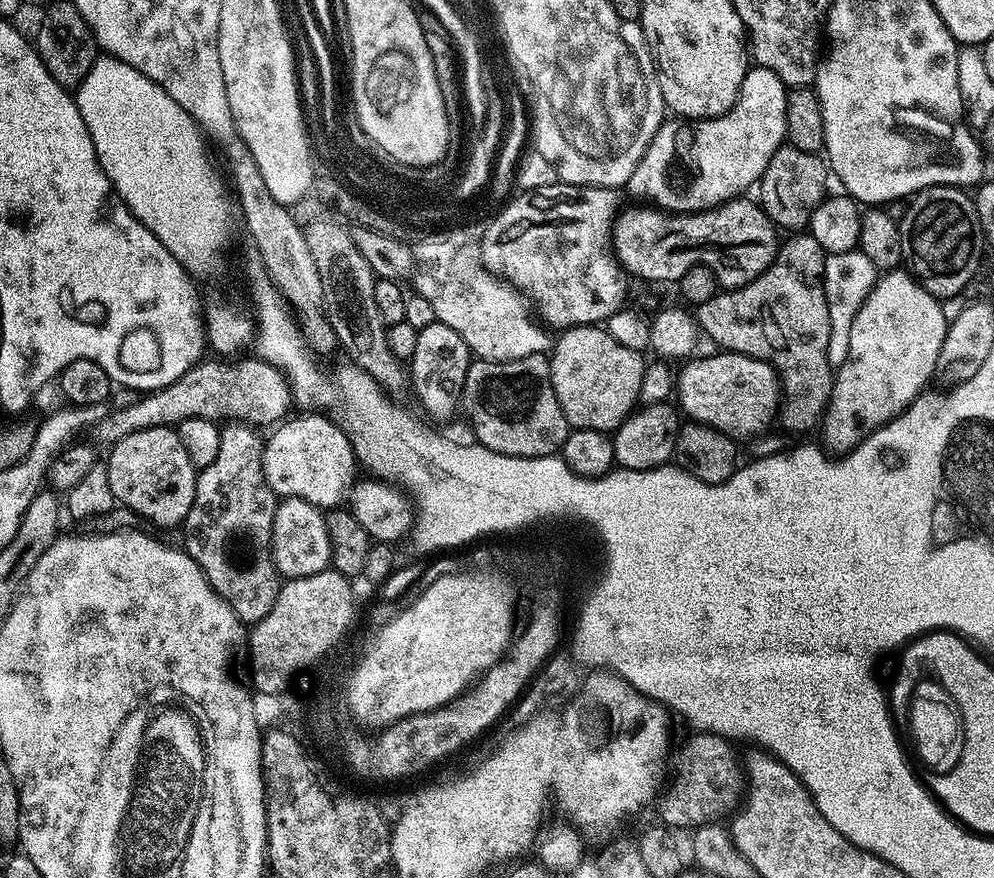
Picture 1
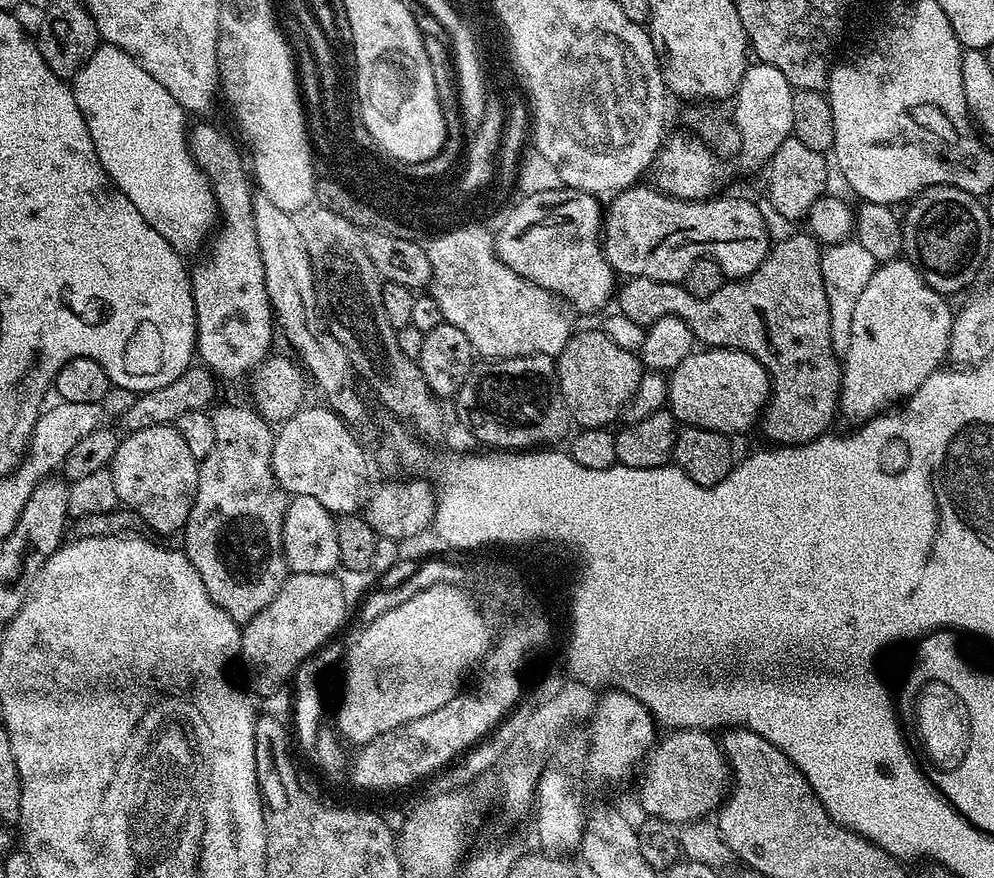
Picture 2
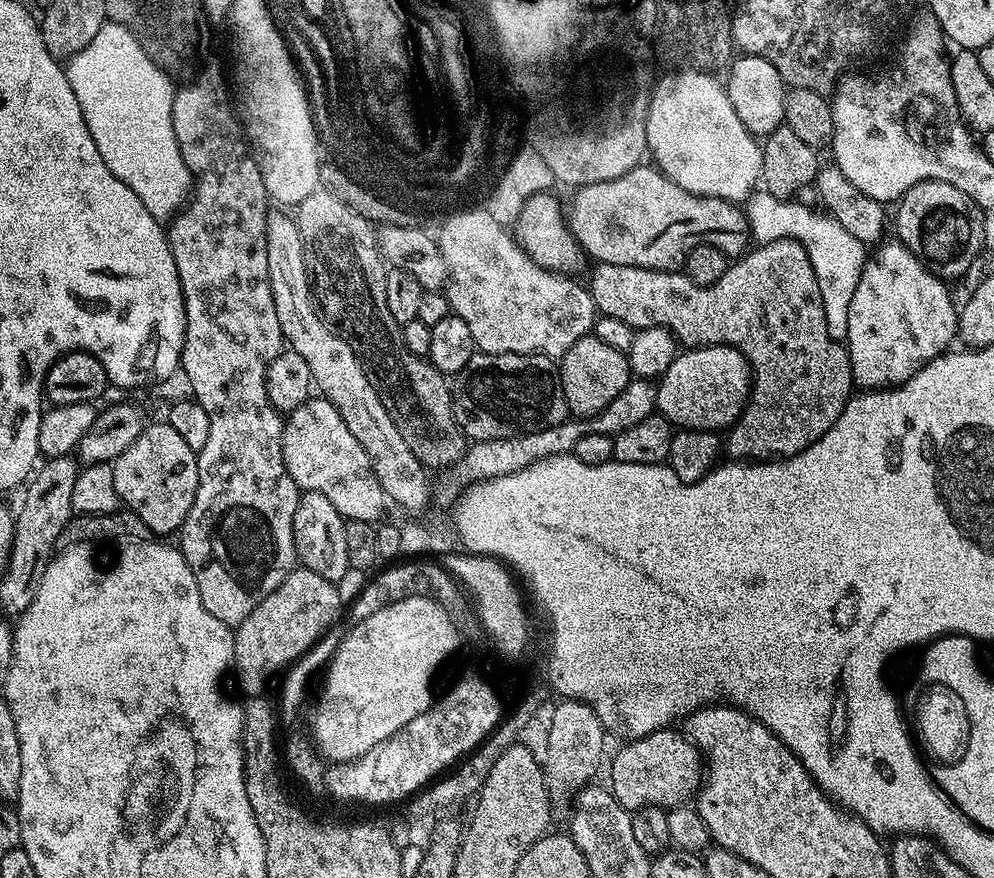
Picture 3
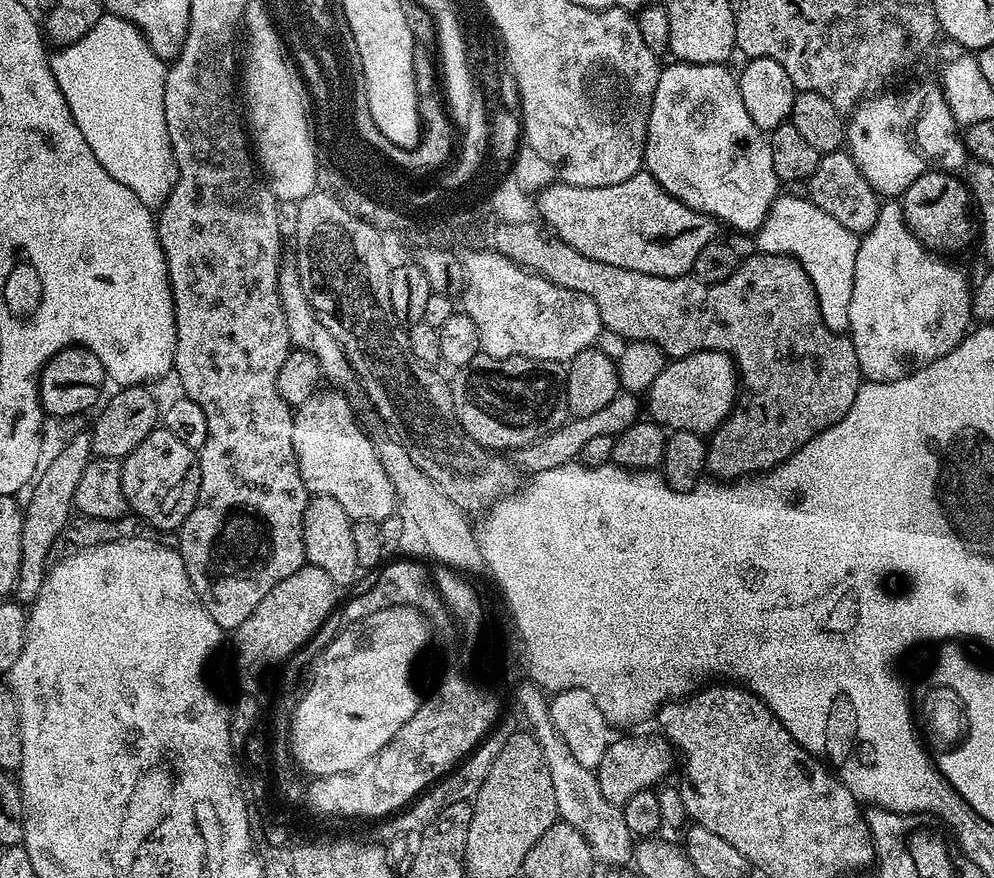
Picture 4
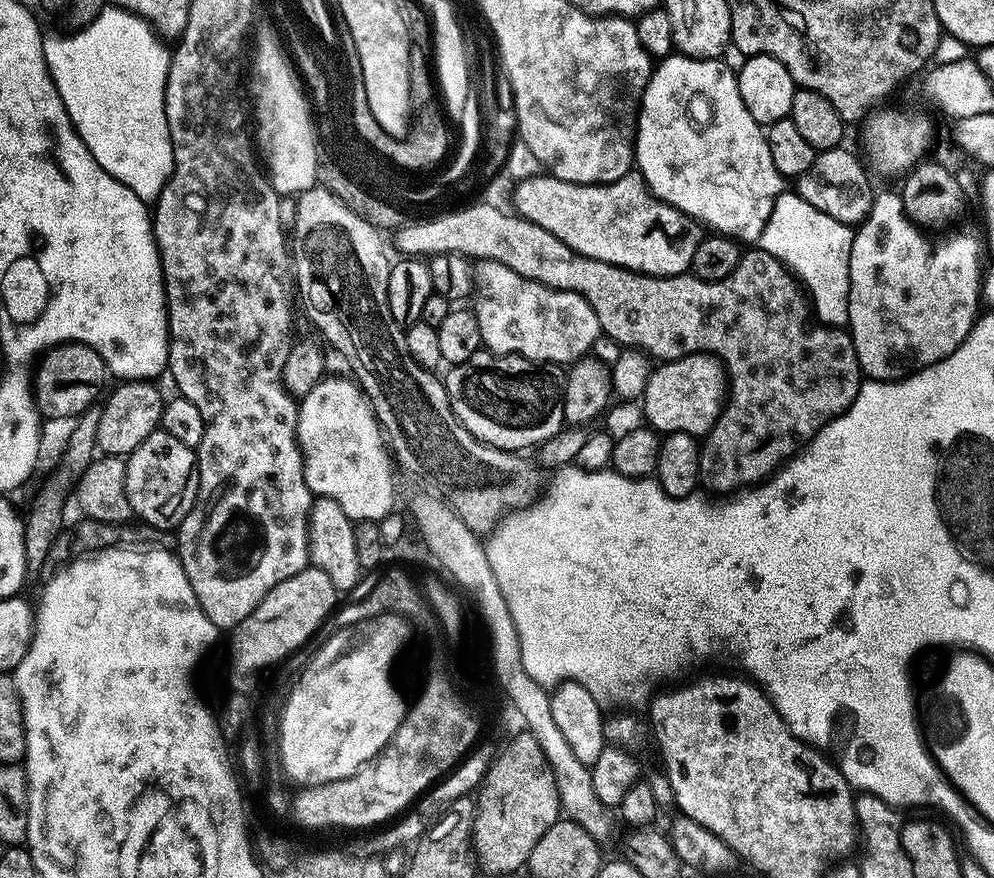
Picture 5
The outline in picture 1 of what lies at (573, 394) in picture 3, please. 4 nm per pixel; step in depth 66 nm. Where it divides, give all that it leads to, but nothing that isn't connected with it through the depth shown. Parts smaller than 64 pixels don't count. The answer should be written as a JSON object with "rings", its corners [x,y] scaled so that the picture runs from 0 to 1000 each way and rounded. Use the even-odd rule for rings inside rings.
{"rings":[[[584,369],[579,374],[566,375],[562,383],[563,385],[560,390],[558,386],[553,396],[553,431],[557,440],[557,449],[561,449],[565,472],[569,472],[572,484],[576,489],[589,487],[613,494],[619,493],[645,459],[644,445],[650,418],[650,410],[647,410],[649,407],[618,390],[618,385],[614,385],[612,375],[608,371]]]}

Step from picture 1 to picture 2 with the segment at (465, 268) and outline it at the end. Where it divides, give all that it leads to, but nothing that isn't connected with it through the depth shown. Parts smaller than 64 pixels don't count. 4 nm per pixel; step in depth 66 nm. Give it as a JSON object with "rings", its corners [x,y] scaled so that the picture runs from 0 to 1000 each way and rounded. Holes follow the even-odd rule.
{"rings":[[[490,259],[463,262],[459,268],[447,270],[437,276],[434,284],[435,322],[433,336],[441,344],[446,368],[461,371],[469,385],[473,385],[476,402],[496,410],[512,410],[515,405],[533,405],[540,401],[556,408],[562,405],[569,390],[576,383],[577,372],[567,355],[562,355],[555,334],[548,328],[538,328],[517,308],[500,296],[497,286],[497,269]]]}

